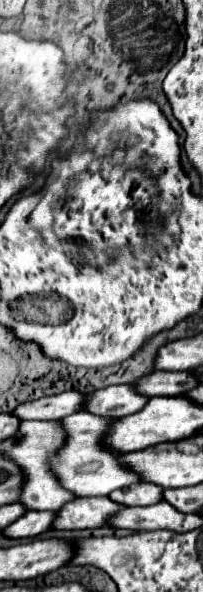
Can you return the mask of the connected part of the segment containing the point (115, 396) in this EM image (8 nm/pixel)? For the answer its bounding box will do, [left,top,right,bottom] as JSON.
[81,385,147,417]

